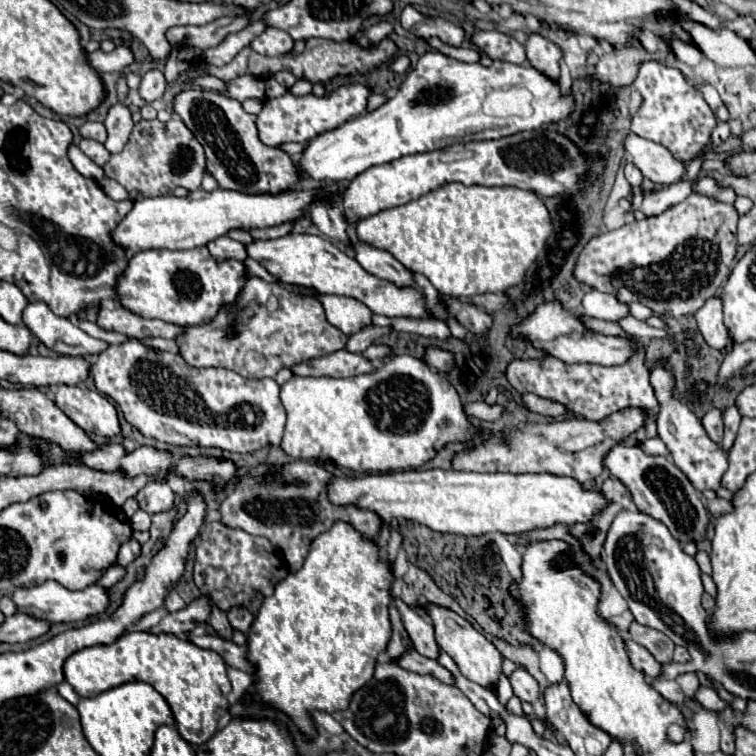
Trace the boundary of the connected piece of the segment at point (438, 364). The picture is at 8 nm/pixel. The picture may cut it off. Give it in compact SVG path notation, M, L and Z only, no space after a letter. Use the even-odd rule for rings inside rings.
M428 349L428 351L426 351L426 361L428 361L428 365L436 367L440 373L450 371L452 365L454 365L452 353L442 351L442 349Z

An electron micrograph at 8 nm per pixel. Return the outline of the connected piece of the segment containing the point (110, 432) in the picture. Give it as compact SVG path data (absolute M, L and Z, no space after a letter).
M58 385L56 405L86 433L106 439L122 435L116 407L98 391Z

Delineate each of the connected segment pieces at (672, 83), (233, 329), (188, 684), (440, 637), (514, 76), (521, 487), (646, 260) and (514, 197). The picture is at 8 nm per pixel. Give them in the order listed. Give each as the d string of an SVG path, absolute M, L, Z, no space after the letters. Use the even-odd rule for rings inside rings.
M642 61L638 77L634 79L636 91L642 95L642 105L632 117L632 131L644 139L660 143L682 161L692 161L710 143L710 133L716 125L716 117L702 95L688 85L682 71L668 67L660 61Z
M250 277L234 305L220 309L220 313L202 327L186 327L186 333L182 337L178 337L176 341L180 345L180 353L182 353L184 361L192 367L224 367L224 369L236 371L238 375L248 377L248 379L252 379L252 377L264 379L264 377L274 377L282 367L292 367L294 363L334 353L346 345L346 339L348 337L340 329L336 329L334 325L330 325L326 321L324 307L314 297L294 293L280 283L266 283L260 277ZM270 295L278 297L280 307L276 311L266 309L266 299Z
M126 633L112 645L80 649L66 659L64 677L80 697L96 697L130 681L150 683L168 701L176 729L190 745L202 745L218 731L218 703L230 689L226 663L218 653L168 633Z
M428 605L428 615L430 615L432 625L436 629L436 641L438 641L440 649L446 651L454 659L454 663L458 665L462 675L466 675L466 679L470 679L470 681L474 681L486 689L496 691L498 679L502 675L500 651L480 631L476 631L466 619L462 619L454 611L438 607L438 605Z
M428 51L418 59L418 65L408 73L398 93L374 111L350 119L334 131L326 131L306 143L298 161L302 177L318 183L350 181L362 171L384 165L412 153L426 153L444 149L454 143L468 143L480 139L500 139L520 131L532 131L542 125L566 119L574 111L574 97L562 93L558 81L542 75L530 65L512 65L506 61L492 61L490 67L482 63L464 63L438 51ZM490 91L518 91L518 107L512 117L490 117L482 109L482 101Z
M418 469L418 471L400 471L386 475L366 475L366 477L350 477L338 479L334 477L328 485L328 497L336 505L358 505L362 509L376 511L384 523L392 519L410 519L422 523L440 533L454 535L486 535L490 531L502 531L510 535L528 533L534 529L546 529L556 523L574 525L574 523L590 523L594 515L602 513L610 503L602 495L600 489L586 489L582 483L570 477L560 475L512 475L512 473L472 473L472 471L454 471L454 469Z
M692 193L658 217L592 237L578 257L574 275L598 291L612 293L622 303L642 301L656 315L690 315L728 279L738 249L736 223L734 205Z
M448 183L436 191L422 195L400 207L384 209L358 223L356 235L360 241L392 253L406 269L428 277L438 293L452 297L474 297L482 293L504 293L514 283L522 283L526 267L534 263L538 251L550 237L550 213L542 199L532 191L516 187L466 187L462 183Z

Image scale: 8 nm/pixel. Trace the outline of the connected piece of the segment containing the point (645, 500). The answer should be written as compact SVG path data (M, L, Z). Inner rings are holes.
M618 445L608 451L604 465L610 469L610 473L616 479L620 479L630 489L638 511L664 523L668 531L674 535L674 539L678 539L680 543L690 543L690 541L700 543L706 539L706 529L710 519L702 503L702 497L670 457L646 455L640 449L640 445L634 447Z

